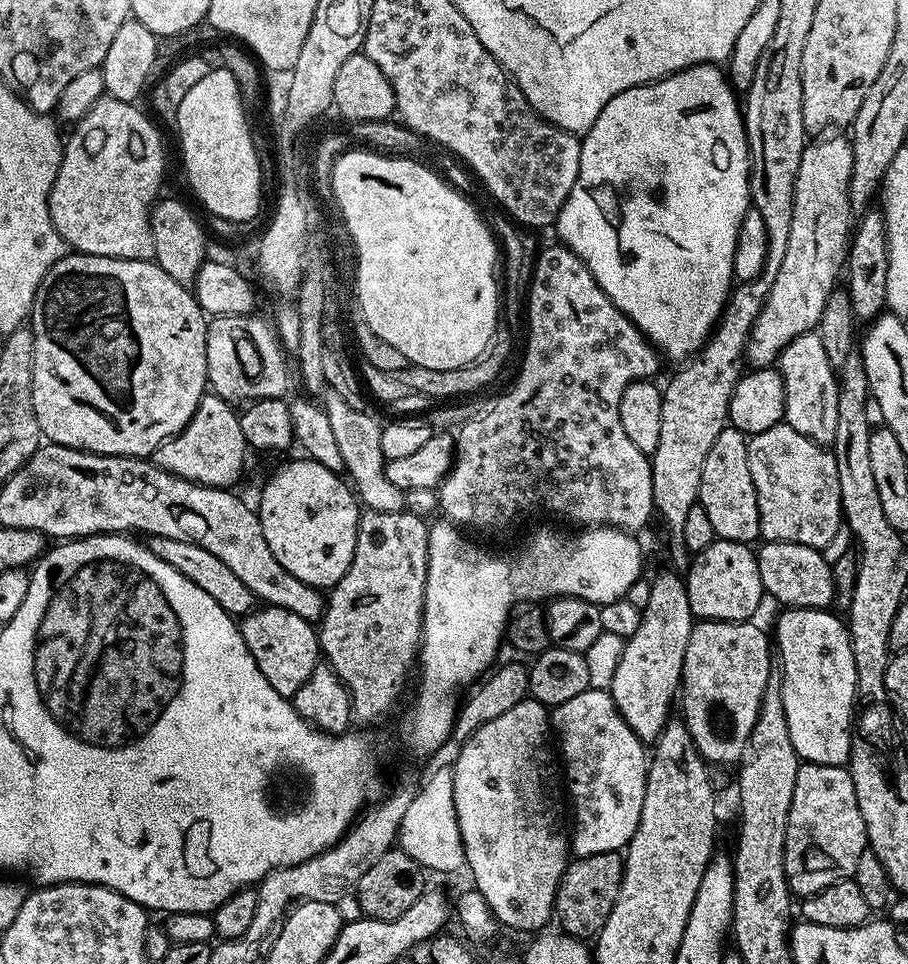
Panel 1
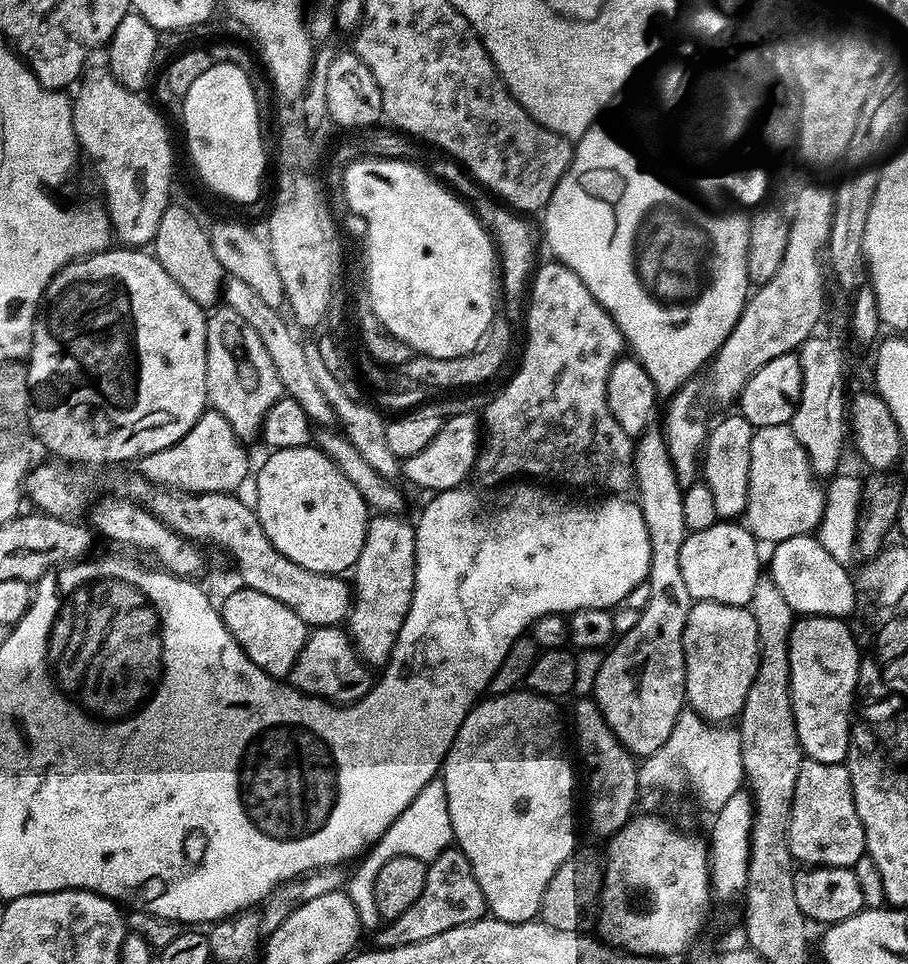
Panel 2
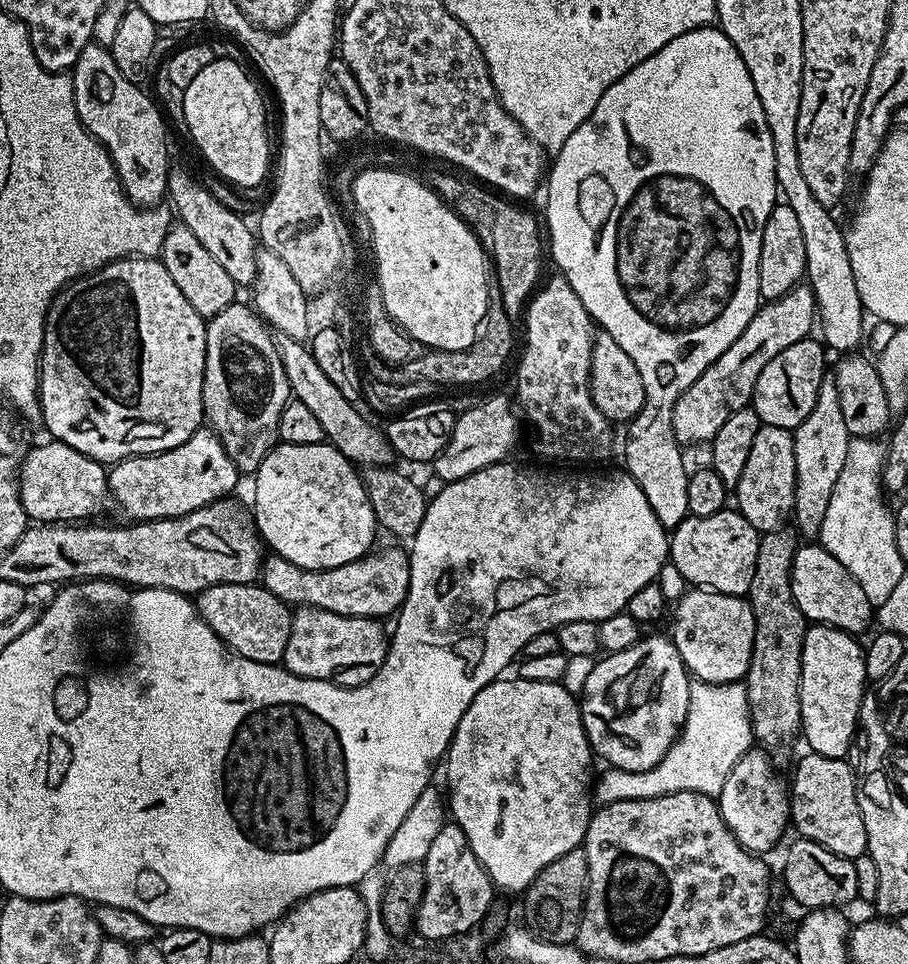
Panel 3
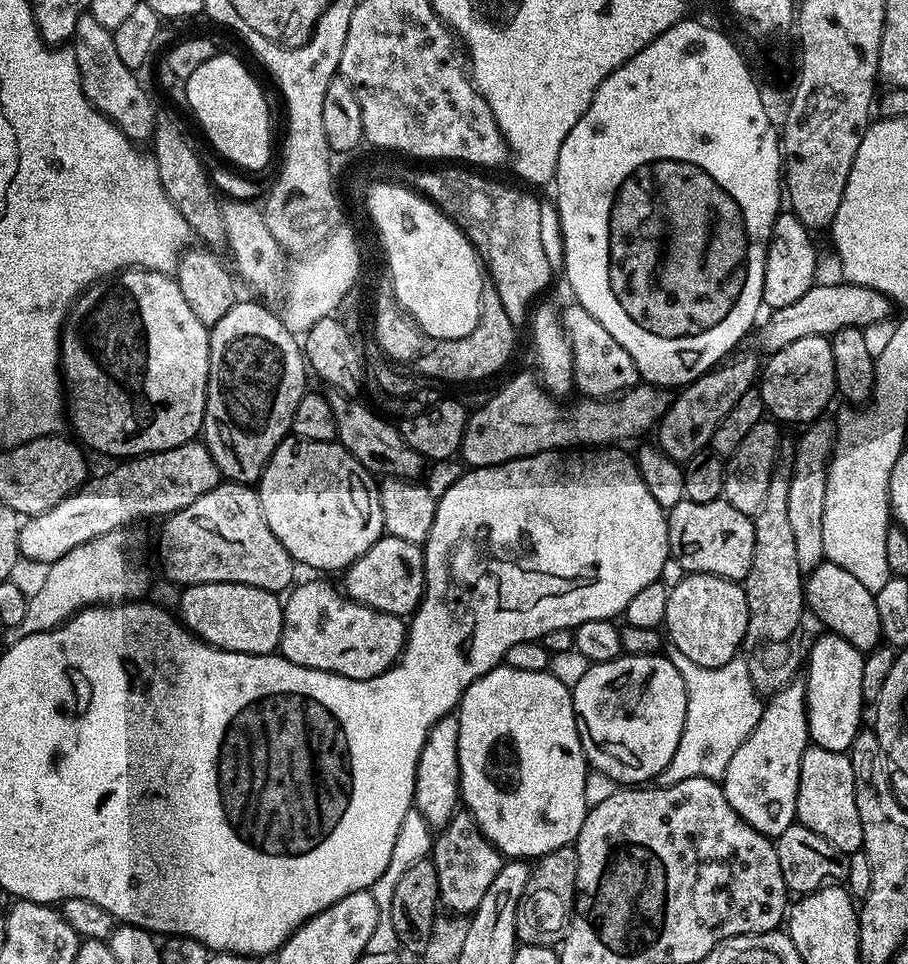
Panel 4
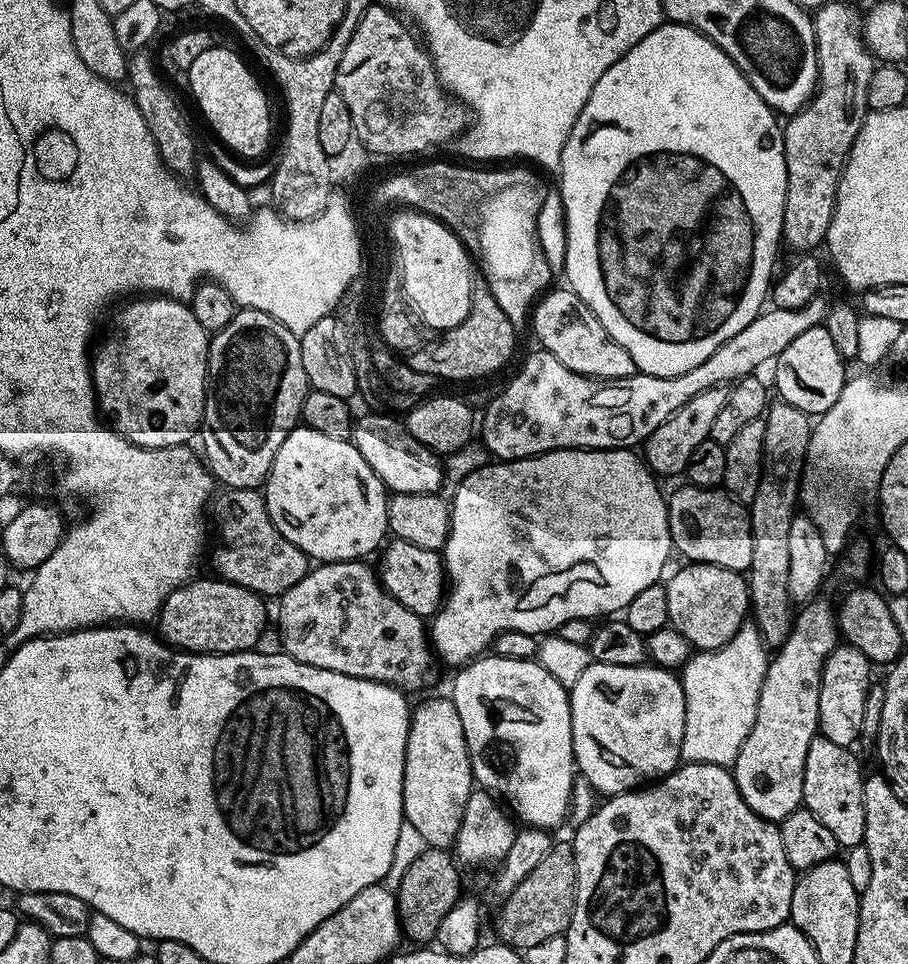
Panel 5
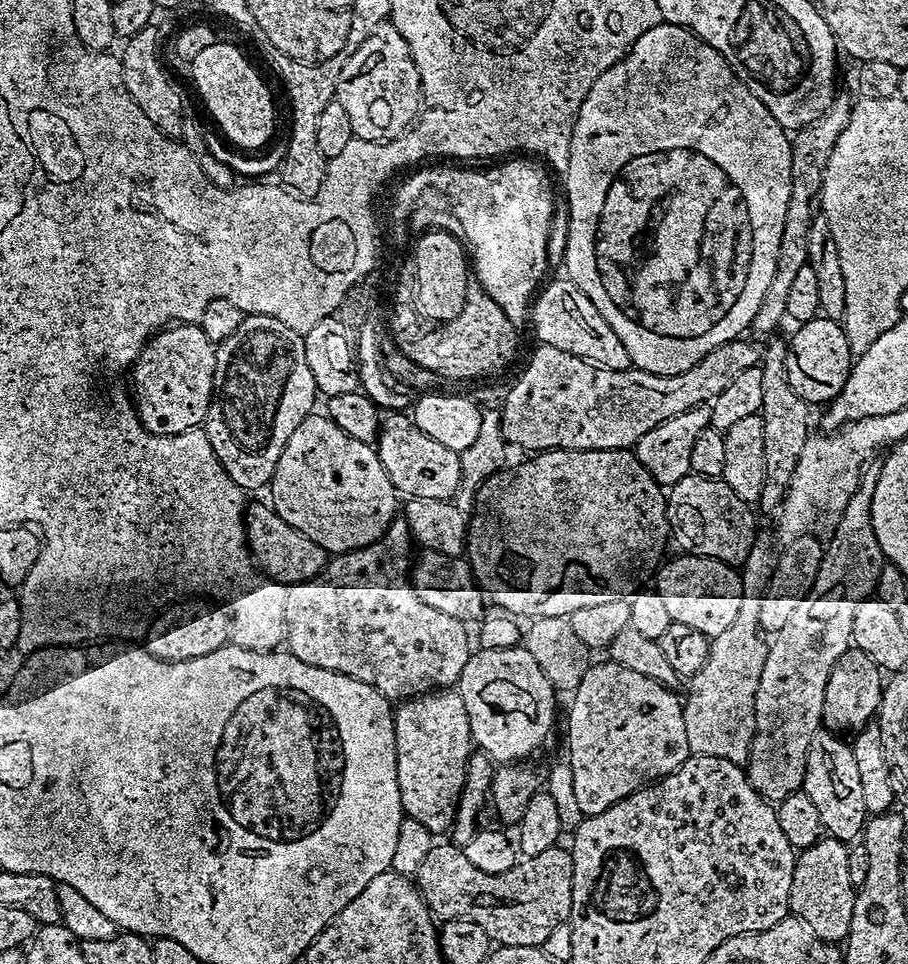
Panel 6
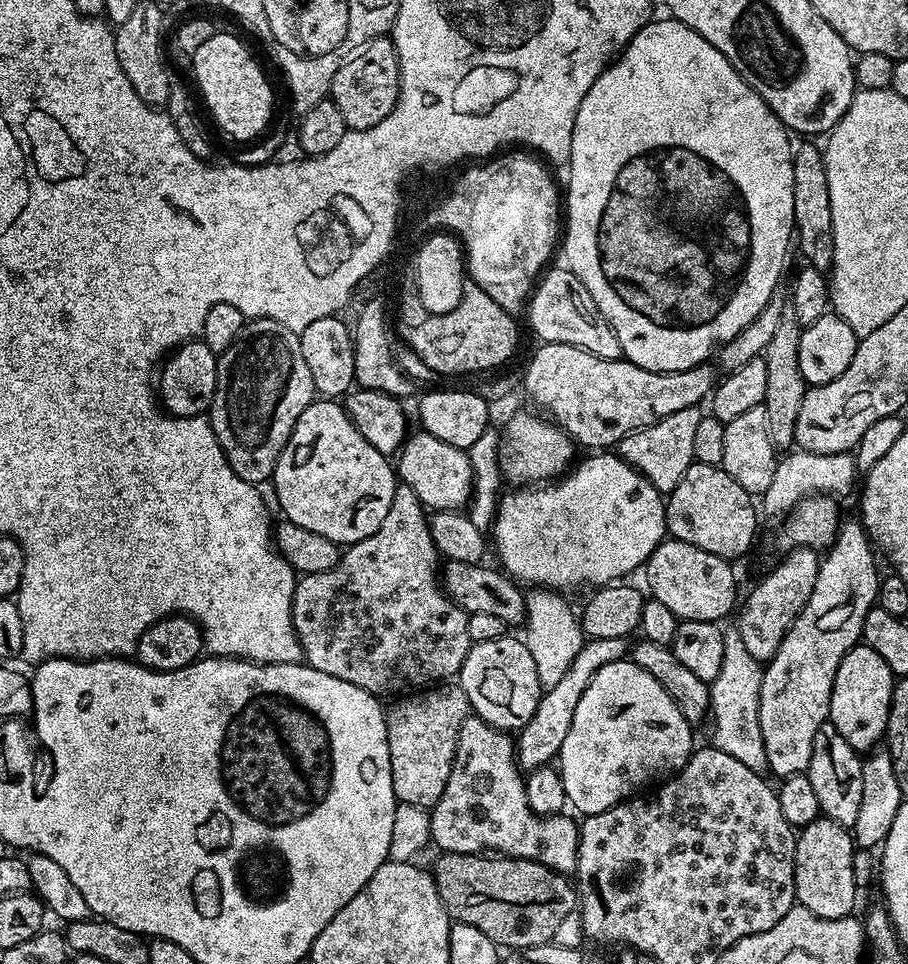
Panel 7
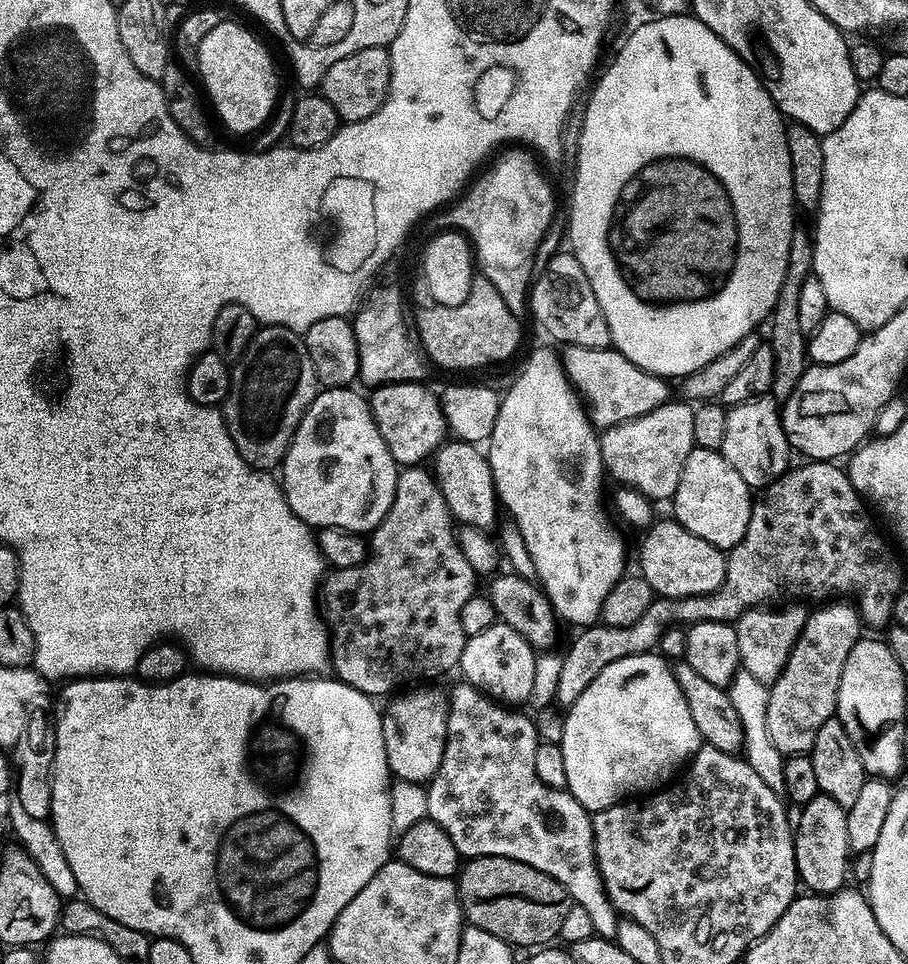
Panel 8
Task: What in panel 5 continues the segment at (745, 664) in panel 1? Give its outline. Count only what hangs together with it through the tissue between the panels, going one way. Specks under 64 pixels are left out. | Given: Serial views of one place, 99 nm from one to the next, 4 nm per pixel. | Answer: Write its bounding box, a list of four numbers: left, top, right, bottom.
[666,562,750,652]

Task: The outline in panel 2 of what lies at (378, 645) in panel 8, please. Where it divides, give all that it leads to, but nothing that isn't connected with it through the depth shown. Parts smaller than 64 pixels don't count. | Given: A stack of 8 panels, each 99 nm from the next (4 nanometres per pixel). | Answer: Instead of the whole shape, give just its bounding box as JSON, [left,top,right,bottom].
[287,627,374,706]

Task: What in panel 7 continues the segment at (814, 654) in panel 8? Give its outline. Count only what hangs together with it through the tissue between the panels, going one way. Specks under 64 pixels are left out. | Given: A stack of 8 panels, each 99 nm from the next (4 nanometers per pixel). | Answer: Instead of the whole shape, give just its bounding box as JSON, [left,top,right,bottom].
[760,521,881,778]

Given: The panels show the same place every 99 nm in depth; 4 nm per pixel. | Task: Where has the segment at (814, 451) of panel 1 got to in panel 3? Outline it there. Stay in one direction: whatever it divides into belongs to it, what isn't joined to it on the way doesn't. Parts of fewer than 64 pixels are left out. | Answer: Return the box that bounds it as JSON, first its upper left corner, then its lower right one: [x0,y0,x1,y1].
[734,425,794,532]

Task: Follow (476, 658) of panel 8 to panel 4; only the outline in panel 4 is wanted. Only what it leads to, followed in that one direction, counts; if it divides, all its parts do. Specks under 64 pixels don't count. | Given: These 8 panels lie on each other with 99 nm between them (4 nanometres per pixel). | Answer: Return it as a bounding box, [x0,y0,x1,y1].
[457,666,590,862]

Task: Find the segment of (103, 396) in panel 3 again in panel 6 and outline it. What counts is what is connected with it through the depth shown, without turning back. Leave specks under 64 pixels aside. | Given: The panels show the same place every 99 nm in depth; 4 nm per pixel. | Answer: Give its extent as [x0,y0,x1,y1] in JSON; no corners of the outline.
[130,323,217,434]

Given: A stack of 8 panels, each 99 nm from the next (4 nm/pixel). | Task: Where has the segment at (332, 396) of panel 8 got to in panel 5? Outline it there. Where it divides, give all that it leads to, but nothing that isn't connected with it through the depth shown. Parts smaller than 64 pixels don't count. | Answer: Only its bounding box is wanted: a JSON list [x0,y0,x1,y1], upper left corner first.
[262,426,389,564]

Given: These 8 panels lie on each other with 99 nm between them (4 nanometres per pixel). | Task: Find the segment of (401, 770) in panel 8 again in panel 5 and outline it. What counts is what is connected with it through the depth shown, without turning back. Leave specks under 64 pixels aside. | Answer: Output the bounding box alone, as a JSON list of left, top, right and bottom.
[403,696,473,849]

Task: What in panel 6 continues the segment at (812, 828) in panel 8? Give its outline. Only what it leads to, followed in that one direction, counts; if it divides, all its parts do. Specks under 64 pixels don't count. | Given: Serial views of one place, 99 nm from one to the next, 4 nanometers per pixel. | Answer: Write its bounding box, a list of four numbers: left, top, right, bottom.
[788,835,857,942]

